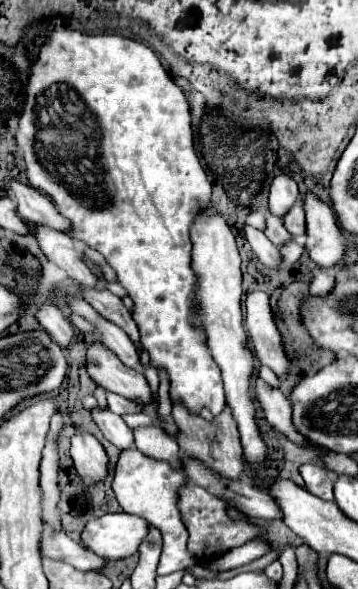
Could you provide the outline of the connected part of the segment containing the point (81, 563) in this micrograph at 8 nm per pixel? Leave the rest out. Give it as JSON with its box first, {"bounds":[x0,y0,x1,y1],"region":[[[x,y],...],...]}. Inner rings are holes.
{"bounds":[40,531,106,571],"region":[[[64,531],[44,533],[42,541],[40,541],[40,555],[70,563],[70,565],[74,565],[76,569],[82,569],[82,571],[100,569],[100,567],[106,565],[106,559],[100,559],[98,555],[94,555],[86,547],[78,545]]]}

